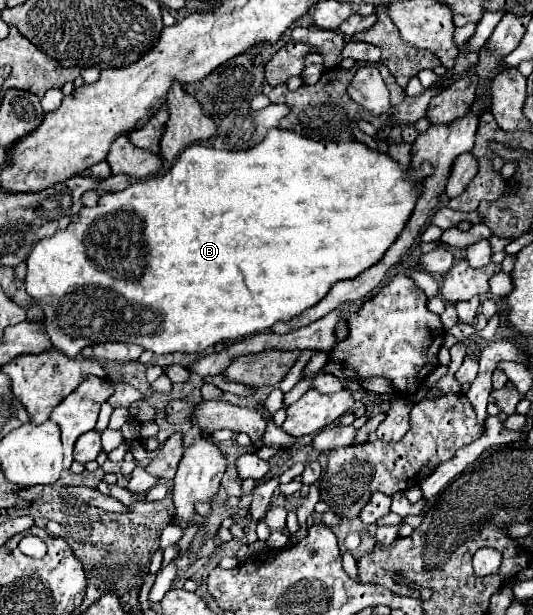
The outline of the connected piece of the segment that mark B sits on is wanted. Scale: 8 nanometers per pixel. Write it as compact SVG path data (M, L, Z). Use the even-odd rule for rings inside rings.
M270 129L268 135L254 147L246 151L220 151L208 145L194 143L186 147L172 167L164 175L146 177L144 181L134 181L128 189L118 193L104 193L96 207L82 207L74 221L64 229L58 231L50 239L38 241L34 245L26 265L26 293L40 305L44 311L46 333L52 341L52 347L68 357L76 357L84 347L96 343L134 343L144 349L150 349L156 355L166 353L204 353L208 347L214 347L222 341L238 341L254 333L268 331L278 321L290 321L310 305L318 303L328 289L340 281L350 279L362 269L368 269L384 251L394 243L398 233L408 221L416 197L420 193L420 181L432 173L430 165L422 165L416 173L412 173L412 183L406 179L406 171L398 167L398 163L380 151L368 149L360 141L342 141L342 143L324 143L324 141L310 141L300 137L298 133L290 133L284 129ZM64 299L64 311L56 311Z

